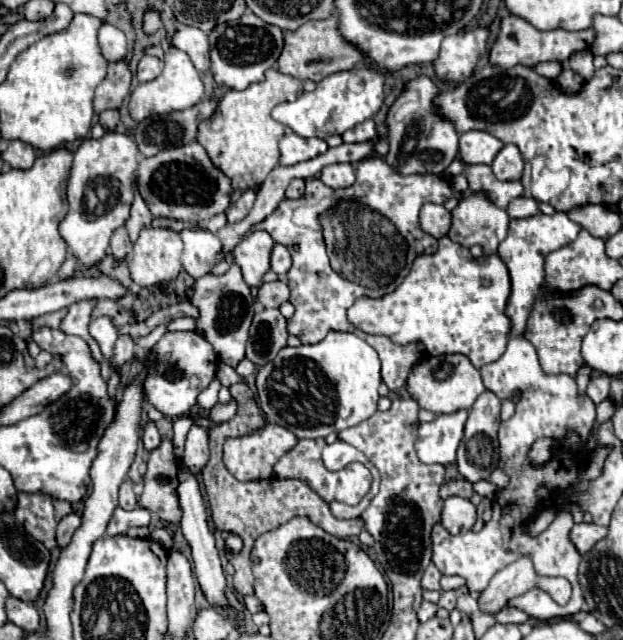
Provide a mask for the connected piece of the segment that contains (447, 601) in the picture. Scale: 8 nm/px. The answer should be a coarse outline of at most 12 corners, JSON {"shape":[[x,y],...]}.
{"shape":[[461,590],[441,592],[437,602],[445,610],[453,610]]}

